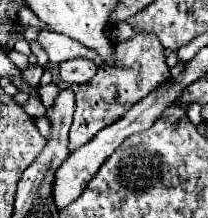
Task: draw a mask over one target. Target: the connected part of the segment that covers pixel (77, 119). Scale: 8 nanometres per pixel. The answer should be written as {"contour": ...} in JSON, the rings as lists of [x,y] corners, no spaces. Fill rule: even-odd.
{"contour":[[[135,33],[127,41],[119,41],[115,47],[117,63],[113,67],[99,65],[93,79],[81,85],[71,85],[75,91],[75,115],[69,131],[69,151],[89,143],[97,131],[117,121],[127,109],[131,109],[137,101],[149,95],[159,83],[169,79],[169,67],[165,59],[165,47],[157,43],[157,35]]]}

